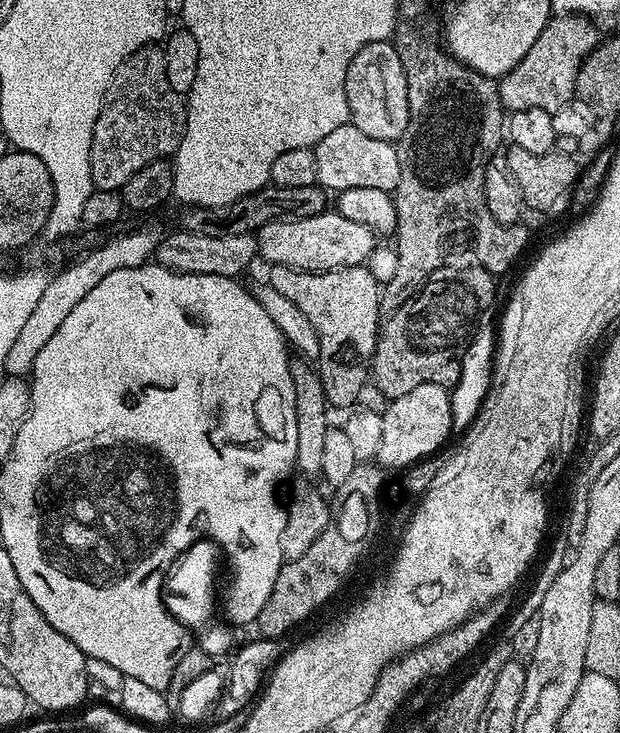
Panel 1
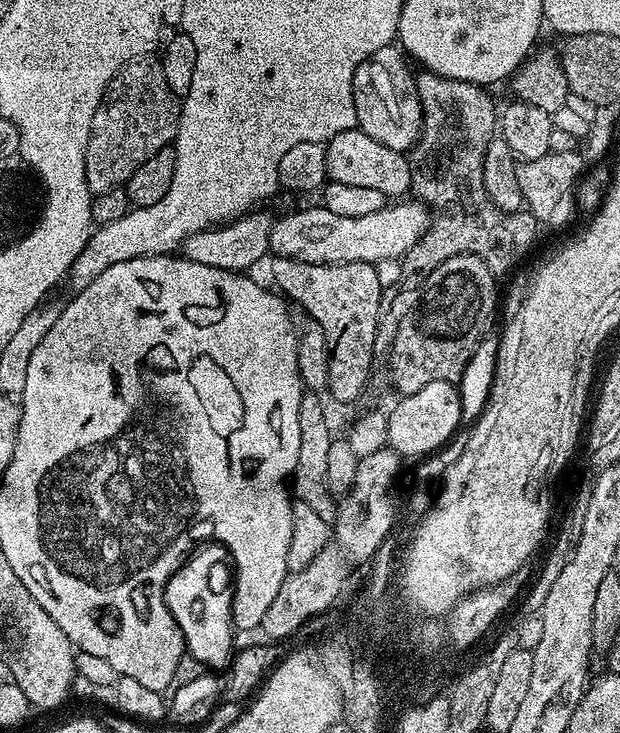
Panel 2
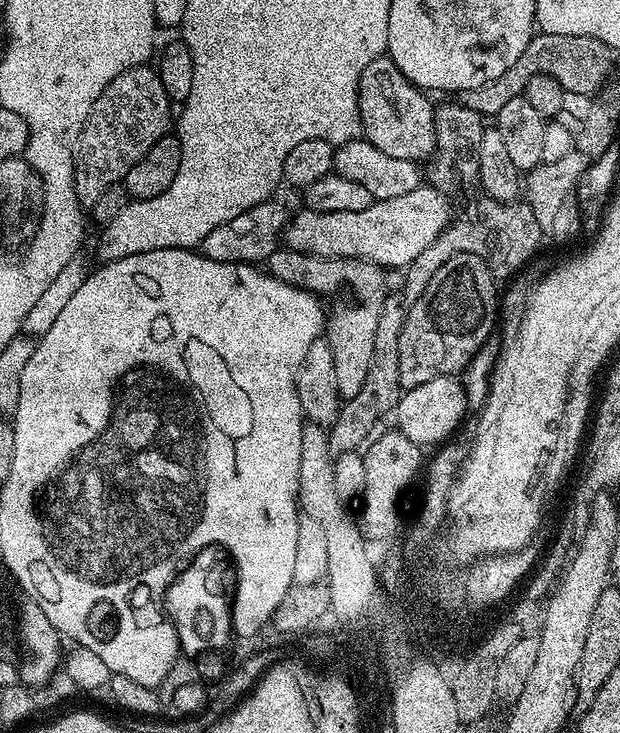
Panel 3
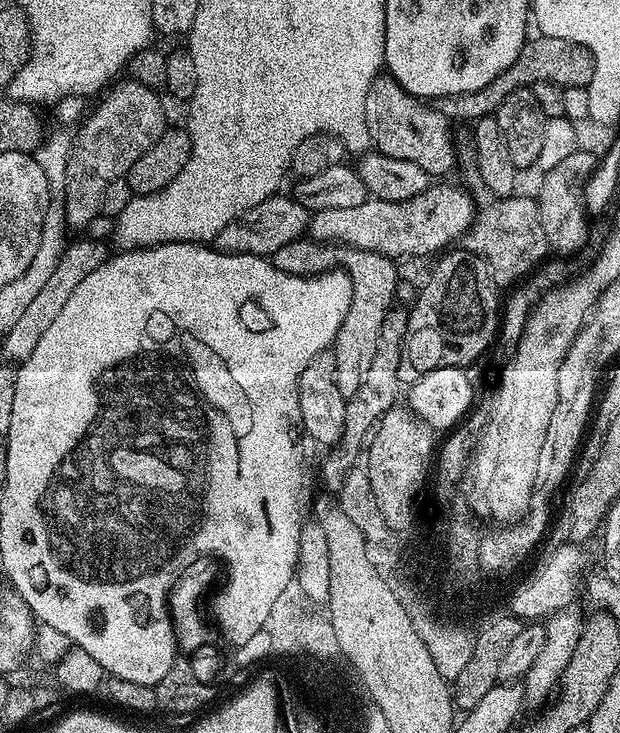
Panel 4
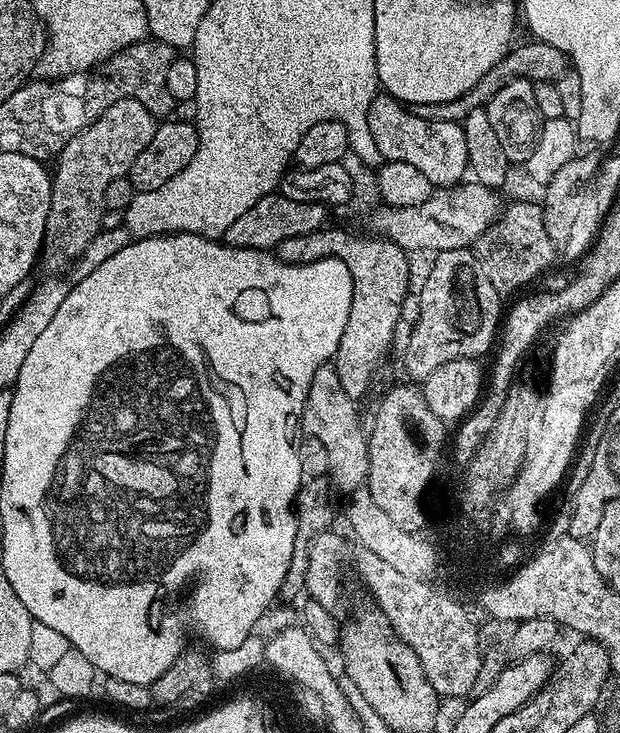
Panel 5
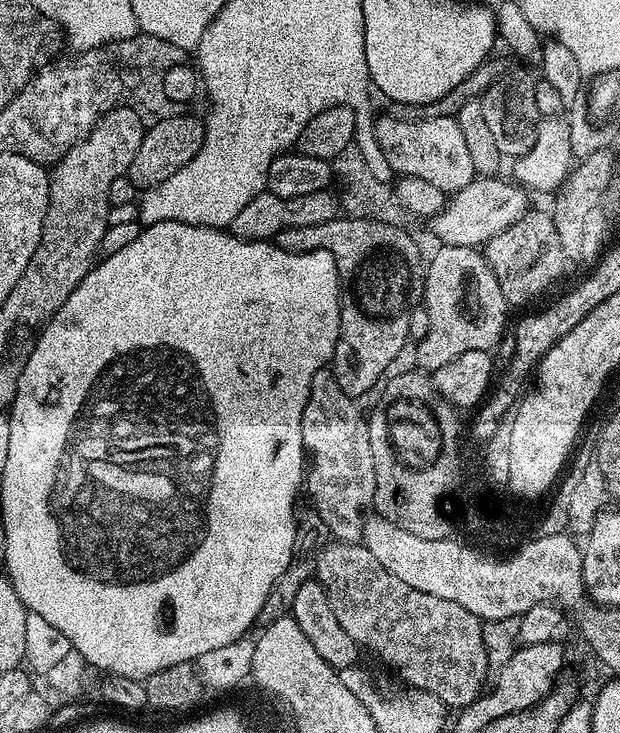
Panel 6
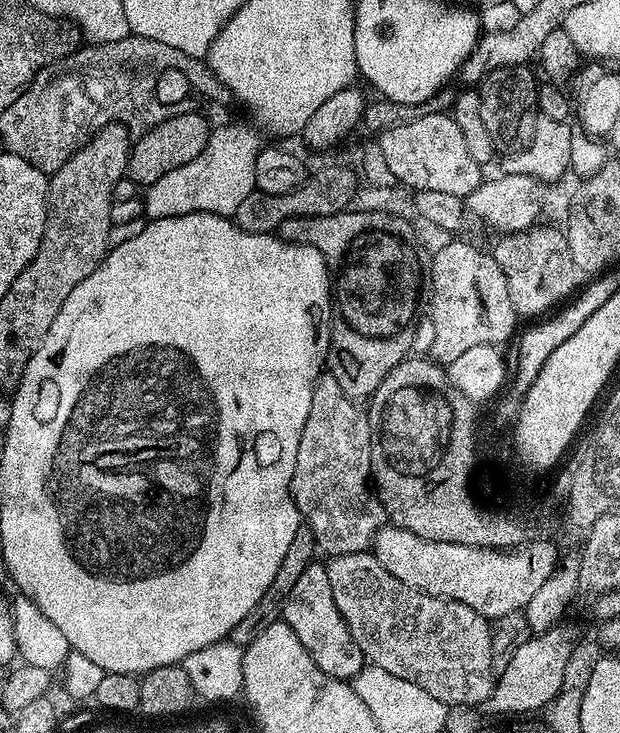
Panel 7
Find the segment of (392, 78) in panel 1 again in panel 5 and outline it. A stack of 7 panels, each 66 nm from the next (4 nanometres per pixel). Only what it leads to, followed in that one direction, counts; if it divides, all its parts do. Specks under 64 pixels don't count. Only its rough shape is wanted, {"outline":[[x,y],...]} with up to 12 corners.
{"outline":[[387,94],[372,99],[370,134],[385,161],[433,186],[469,171],[457,121],[418,118]]}

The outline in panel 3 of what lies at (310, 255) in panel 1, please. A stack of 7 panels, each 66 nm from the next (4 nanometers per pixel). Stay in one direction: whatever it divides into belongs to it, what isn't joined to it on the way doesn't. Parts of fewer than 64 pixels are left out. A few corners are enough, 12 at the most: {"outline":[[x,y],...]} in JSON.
{"outline":[[421,186],[366,210],[300,213],[295,252],[407,269],[454,216]]}

